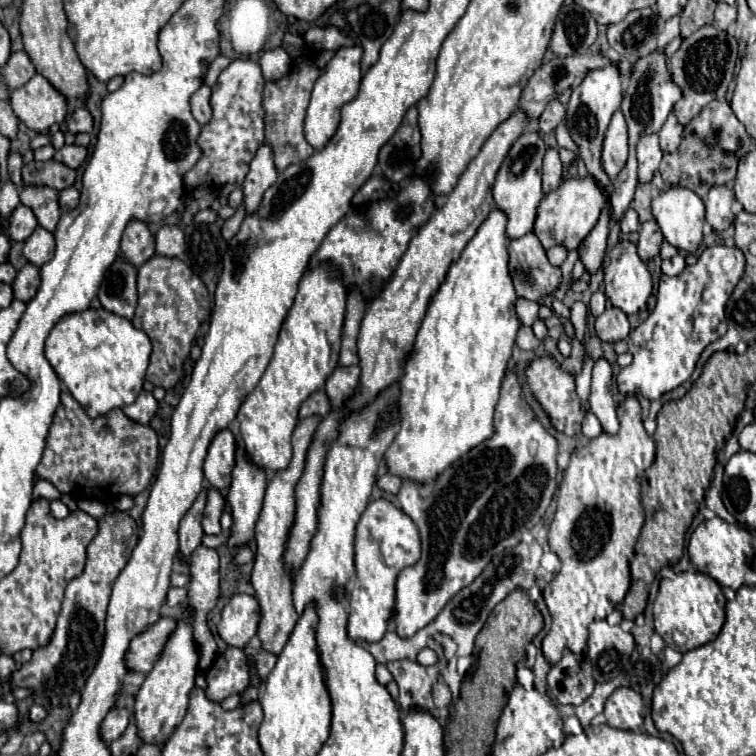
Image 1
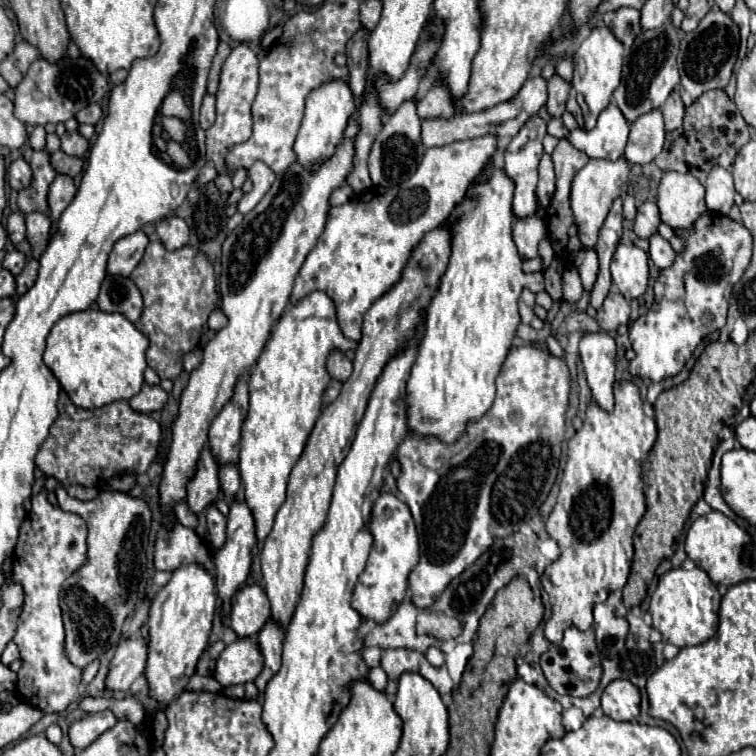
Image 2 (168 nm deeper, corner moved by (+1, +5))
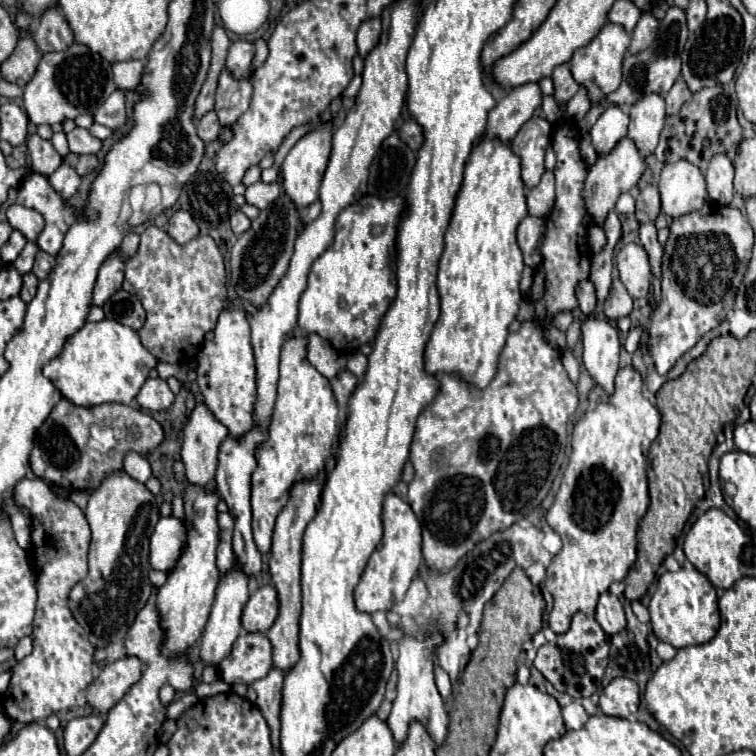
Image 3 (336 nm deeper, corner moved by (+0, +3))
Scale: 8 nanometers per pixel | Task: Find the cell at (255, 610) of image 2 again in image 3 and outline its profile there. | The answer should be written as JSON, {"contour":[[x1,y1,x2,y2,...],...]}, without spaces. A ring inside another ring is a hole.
{"contour":[[274,586,258,588,244,606,242,626,248,632,268,632,278,618,278,592]]}

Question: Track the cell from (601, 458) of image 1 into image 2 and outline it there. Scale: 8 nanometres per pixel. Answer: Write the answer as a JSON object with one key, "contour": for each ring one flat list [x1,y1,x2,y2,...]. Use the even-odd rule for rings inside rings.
{"contour":[[615,382,613,414,605,414,605,410,601,410,597,404,591,404,581,430,569,440,559,498,547,518,547,532,559,544,561,556,545,568,541,578,553,608,553,616,545,624,545,638,555,646,561,644,561,636,569,626,575,626,577,630,589,630,593,624,593,606,597,602,605,602,611,592,621,590,629,578,634,555,633,535,645,514,641,464,647,460,657,436,655,420,645,416,644,403,639,388,633,382]]}

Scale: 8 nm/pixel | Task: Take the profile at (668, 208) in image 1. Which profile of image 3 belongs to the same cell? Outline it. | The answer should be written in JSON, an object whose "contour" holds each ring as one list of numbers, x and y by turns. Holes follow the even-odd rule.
{"contour":[[688,160,664,164,658,182,662,212,678,218,702,208,706,200,706,182,698,166]]}

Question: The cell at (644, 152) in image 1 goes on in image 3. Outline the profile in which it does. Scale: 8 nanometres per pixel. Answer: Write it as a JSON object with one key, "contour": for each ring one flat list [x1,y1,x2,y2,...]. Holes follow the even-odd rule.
{"contour":[[646,94,630,106,628,136,638,144,642,156,654,154,658,136,666,118,664,98,660,94]]}

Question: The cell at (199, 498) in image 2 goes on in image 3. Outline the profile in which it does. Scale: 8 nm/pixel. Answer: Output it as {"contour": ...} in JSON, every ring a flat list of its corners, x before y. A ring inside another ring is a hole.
{"contour":[[196,404,182,442,182,462,190,484,212,488,218,466,218,444,228,436,228,428,214,418,206,404]]}

